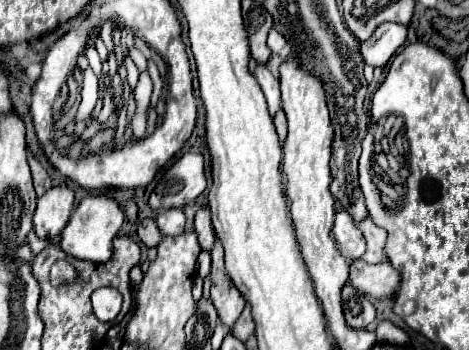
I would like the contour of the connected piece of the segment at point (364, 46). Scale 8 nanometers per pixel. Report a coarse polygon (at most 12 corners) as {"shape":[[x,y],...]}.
{"shape":[[385,22],[359,42],[365,64],[385,66],[405,44],[407,26]]}

